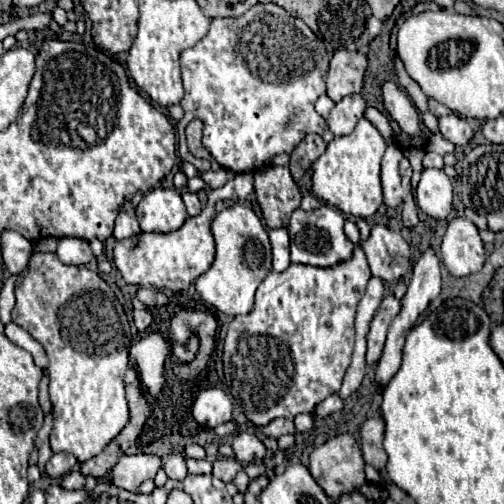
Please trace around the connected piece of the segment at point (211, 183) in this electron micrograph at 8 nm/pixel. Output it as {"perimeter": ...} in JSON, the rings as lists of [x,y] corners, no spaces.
{"perimeter":[[[221,168],[218,171],[209,170],[208,172],[204,172],[201,174],[201,178],[210,189],[217,189],[224,186],[226,182],[234,178],[235,175],[231,170]]]}

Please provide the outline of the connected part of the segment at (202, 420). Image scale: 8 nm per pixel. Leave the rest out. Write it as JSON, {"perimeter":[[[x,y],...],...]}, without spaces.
{"perimeter":[[[206,388],[198,394],[194,406],[192,406],[192,414],[194,420],[200,426],[206,428],[214,428],[218,424],[230,422],[232,420],[232,402],[226,396],[224,390],[220,388]]]}

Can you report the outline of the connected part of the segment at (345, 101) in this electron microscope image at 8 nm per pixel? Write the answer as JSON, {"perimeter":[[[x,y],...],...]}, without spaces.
{"perimeter":[[[352,94],[352,96],[346,96],[342,98],[328,114],[326,122],[328,122],[328,128],[334,136],[346,136],[354,130],[356,122],[362,118],[364,114],[364,108],[366,108],[366,102],[362,100],[360,94]]]}

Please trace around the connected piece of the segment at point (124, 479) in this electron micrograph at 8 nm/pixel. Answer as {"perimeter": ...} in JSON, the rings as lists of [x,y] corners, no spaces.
{"perimeter":[[[152,454],[122,456],[110,472],[110,484],[130,490],[130,492],[136,492],[144,480],[156,476],[160,466],[162,466],[160,458],[152,456]]]}

